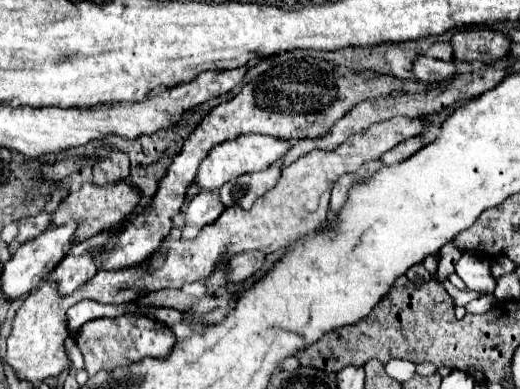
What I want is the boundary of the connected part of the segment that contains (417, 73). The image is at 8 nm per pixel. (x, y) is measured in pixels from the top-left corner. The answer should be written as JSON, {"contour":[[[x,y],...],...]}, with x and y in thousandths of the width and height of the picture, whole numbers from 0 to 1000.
{"contour":[[[806,141],[798,157],[794,157],[794,172],[790,172],[790,188],[802,208],[813,208],[813,213],[844,213],[844,208],[856,208],[863,198],[875,193],[875,172],[867,157],[844,157],[844,152],[833,152],[833,147],[817,147],[817,141]]]}

